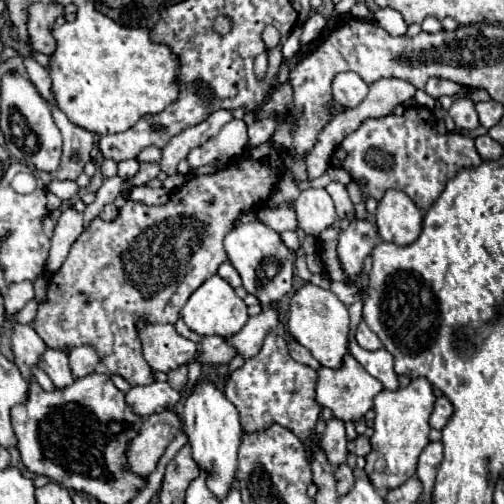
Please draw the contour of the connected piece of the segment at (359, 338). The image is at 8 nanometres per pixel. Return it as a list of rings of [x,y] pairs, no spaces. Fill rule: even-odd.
[[[364,320],[356,328],[356,342],[362,348],[366,348],[366,350],[378,350],[378,348],[382,348],[382,342],[378,340],[378,336],[374,336],[374,332],[366,326]]]

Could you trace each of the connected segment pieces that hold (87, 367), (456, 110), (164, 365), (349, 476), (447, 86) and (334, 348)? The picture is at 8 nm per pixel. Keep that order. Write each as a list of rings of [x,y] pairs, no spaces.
[[[78,346],[78,348],[70,348],[68,352],[70,358],[70,370],[76,378],[88,376],[94,370],[98,370],[98,354],[94,352],[94,348],[86,348],[86,346]]]
[[[458,98],[452,108],[448,110],[448,114],[452,116],[456,128],[466,128],[466,130],[474,130],[480,126],[478,122],[478,114],[474,112],[474,102],[470,98]]]
[[[142,324],[138,332],[144,358],[156,372],[170,372],[188,364],[198,352],[198,346],[182,338],[172,324]]]
[[[342,464],[334,470],[334,476],[336,476],[336,488],[338,488],[338,494],[344,496],[350,492],[350,488],[354,486],[354,472],[348,468],[348,464]]]
[[[430,78],[428,80],[428,84],[426,84],[426,94],[428,96],[432,96],[432,98],[440,98],[440,96],[452,96],[452,94],[456,94],[456,92],[460,92],[460,86],[458,84],[454,84],[454,82],[450,82],[450,80],[442,80],[442,78]]]
[[[306,282],[290,298],[288,310],[288,330],[290,334],[310,350],[310,354],[328,368],[338,368],[344,354],[348,354],[350,336],[350,314],[348,308],[330,292],[316,284]]]

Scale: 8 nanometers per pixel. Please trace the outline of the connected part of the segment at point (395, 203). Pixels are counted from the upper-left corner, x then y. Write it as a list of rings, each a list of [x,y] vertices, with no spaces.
[[[386,190],[384,198],[378,202],[376,228],[378,228],[378,236],[384,242],[392,240],[396,246],[408,246],[422,232],[422,212],[416,208],[416,204],[402,190]]]

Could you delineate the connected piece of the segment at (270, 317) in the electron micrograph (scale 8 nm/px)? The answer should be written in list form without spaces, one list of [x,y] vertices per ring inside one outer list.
[[[268,306],[268,308],[262,310],[262,314],[250,318],[238,334],[228,338],[228,342],[236,350],[238,356],[248,360],[248,358],[252,358],[252,356],[256,356],[260,352],[264,336],[270,330],[274,330],[276,324],[278,324],[278,312]]]

